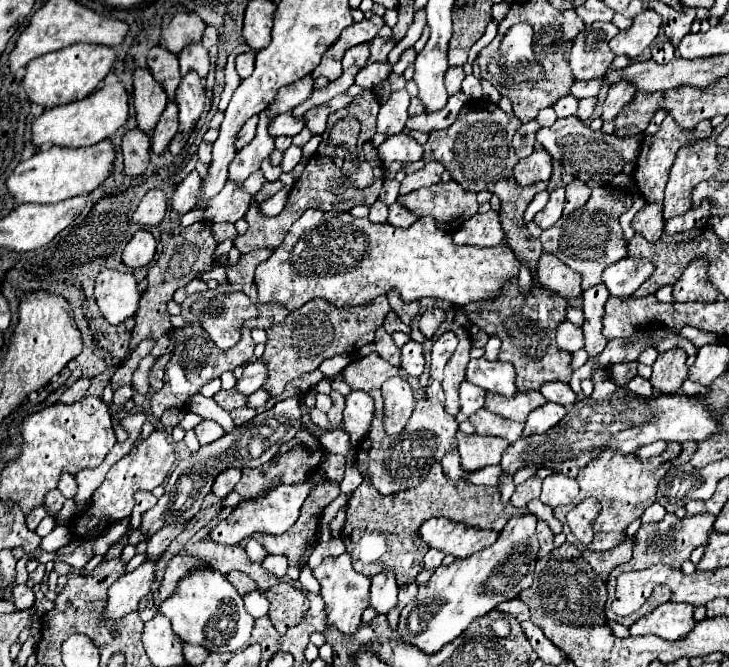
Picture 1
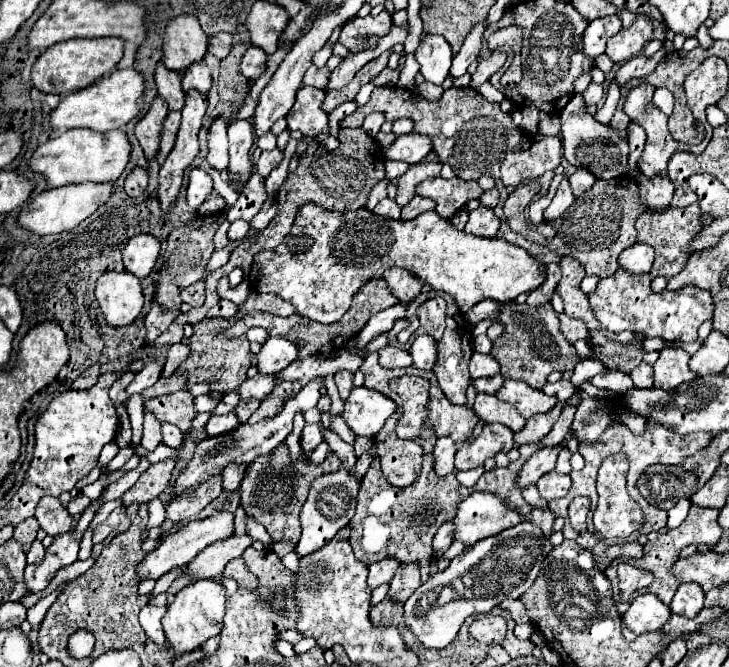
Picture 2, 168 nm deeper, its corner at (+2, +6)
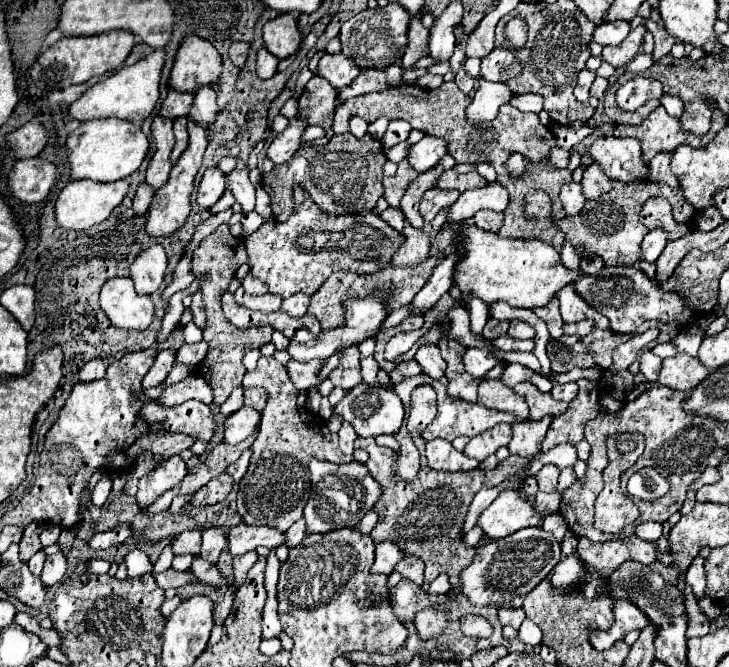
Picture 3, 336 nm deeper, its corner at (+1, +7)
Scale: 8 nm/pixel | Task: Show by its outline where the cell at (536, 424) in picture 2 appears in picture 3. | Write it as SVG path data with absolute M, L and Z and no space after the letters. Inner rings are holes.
M545 415L539 421L531 421L531 419L517 421L513 425L513 437L511 437L511 443L507 445L507 449L517 455L537 455L543 439L545 439L545 433L551 425L551 419L553 419L551 415Z

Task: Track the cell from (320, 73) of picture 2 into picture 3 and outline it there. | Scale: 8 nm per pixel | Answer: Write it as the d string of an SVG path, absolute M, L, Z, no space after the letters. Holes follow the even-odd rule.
M323 55L317 65L317 75L327 79L335 89L345 87L359 75L359 67L345 55Z

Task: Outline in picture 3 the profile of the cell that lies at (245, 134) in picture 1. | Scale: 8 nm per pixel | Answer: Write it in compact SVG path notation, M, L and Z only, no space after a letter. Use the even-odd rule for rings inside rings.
M237 159L237 167L227 175L227 185L237 203L241 203L243 213L255 209L255 185L249 181L249 167L243 159Z

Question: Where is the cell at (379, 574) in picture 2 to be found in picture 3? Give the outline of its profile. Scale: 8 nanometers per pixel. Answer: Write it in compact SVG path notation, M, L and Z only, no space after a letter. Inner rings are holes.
M377 543L375 549L375 561L371 567L371 573L383 573L389 575L393 571L393 567L403 559L403 551L399 551L399 547L395 547L395 543Z

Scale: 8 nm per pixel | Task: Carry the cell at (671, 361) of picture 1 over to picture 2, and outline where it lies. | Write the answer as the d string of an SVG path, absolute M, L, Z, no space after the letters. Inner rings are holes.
M666 348L654 364L654 388L674 390L682 382L690 382L696 374L688 368L690 354L682 348Z

